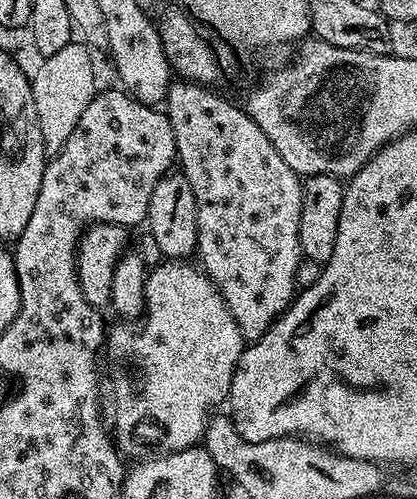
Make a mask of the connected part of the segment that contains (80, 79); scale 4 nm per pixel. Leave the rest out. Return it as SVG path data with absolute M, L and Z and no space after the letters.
M71 42L64 50L45 57L35 72L32 72L30 85L34 95L36 114L40 122L40 134L46 143L47 153L60 151L64 142L68 142L68 134L76 130L76 122L80 122L80 114L88 110L88 102L96 95L94 88L94 60L91 49L82 42Z

